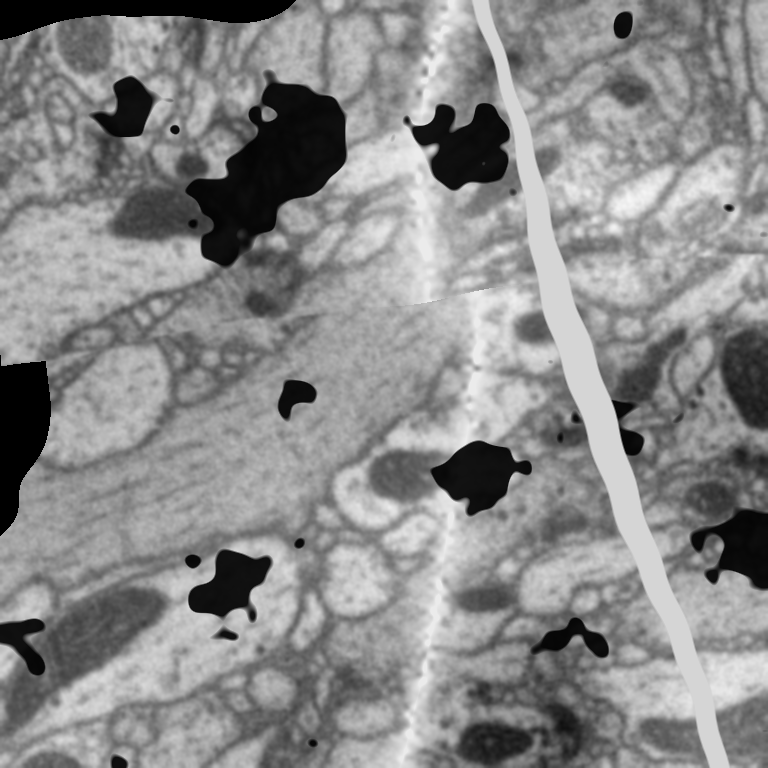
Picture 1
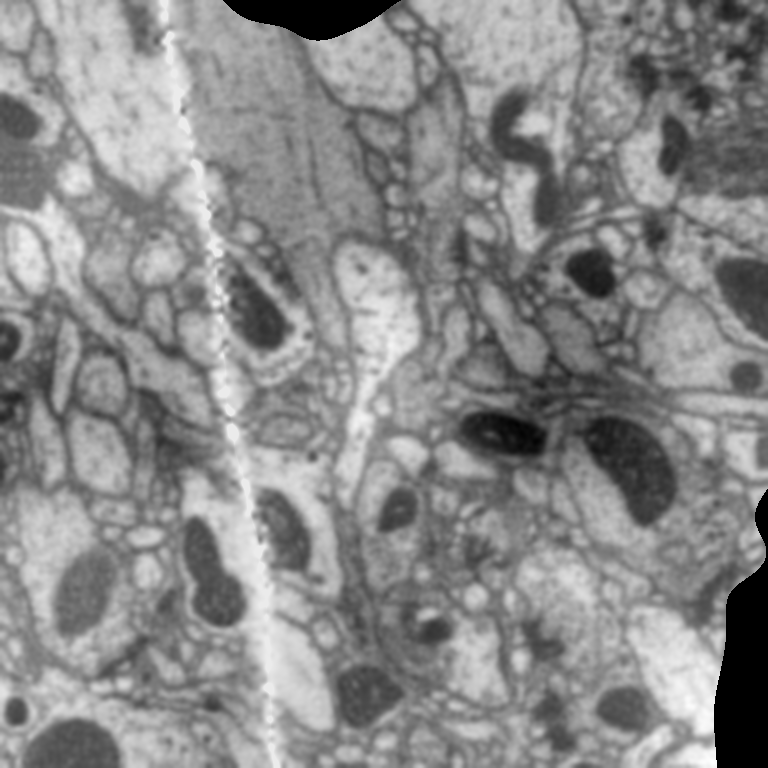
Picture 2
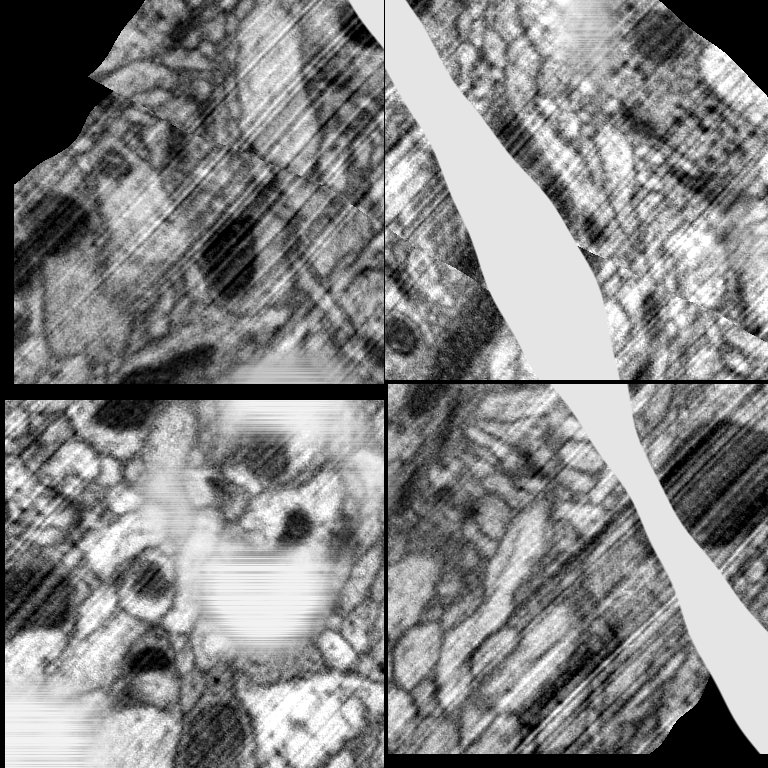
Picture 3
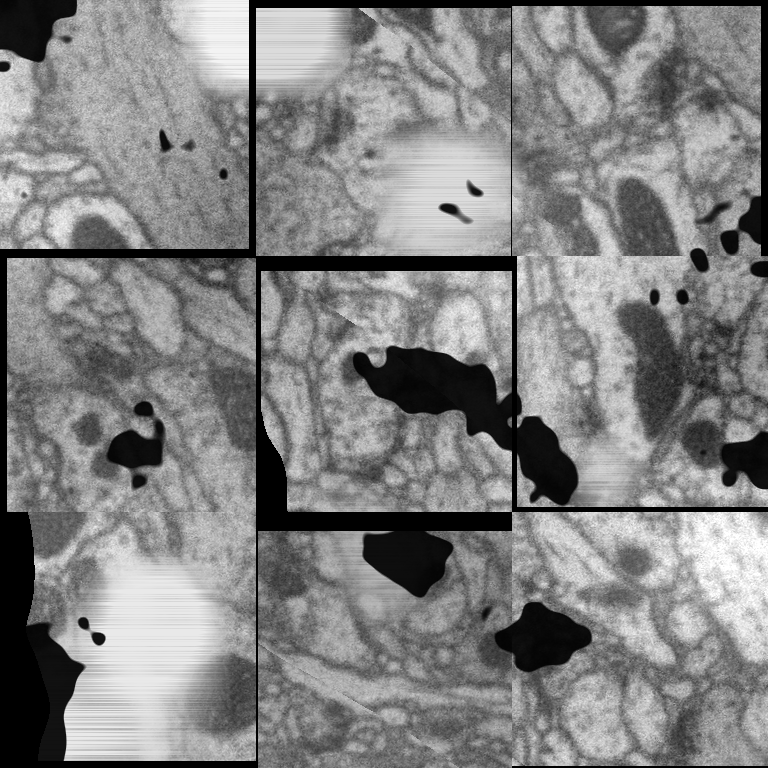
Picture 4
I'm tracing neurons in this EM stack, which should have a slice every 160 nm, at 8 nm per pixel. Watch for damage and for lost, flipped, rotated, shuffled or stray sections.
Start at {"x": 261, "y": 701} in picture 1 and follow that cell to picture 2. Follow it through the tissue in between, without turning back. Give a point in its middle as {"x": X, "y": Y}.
{"x": 77, "y": 182}

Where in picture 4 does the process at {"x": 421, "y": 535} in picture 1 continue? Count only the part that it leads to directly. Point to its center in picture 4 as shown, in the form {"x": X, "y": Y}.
{"x": 550, "y": 15}

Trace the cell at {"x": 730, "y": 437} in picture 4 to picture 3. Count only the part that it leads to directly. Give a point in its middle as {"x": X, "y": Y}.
{"x": 72, "y": 455}

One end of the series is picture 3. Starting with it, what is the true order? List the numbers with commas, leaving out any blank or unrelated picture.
3, 2, 4, 1

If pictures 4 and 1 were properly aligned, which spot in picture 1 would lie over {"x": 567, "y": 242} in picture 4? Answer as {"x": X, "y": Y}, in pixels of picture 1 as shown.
{"x": 590, "y": 503}

